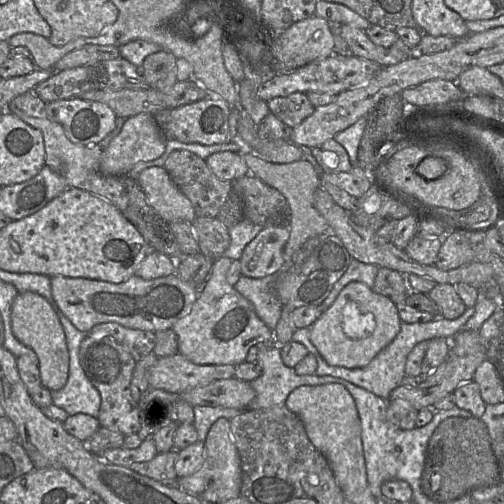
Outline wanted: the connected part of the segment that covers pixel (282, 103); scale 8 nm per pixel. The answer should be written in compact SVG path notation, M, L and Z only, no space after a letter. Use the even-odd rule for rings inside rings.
M301 92L273 98L267 105L270 113L291 129L310 116L315 109L307 95Z

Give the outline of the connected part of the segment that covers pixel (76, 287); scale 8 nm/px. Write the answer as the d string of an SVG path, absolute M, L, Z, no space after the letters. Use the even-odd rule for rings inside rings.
M135 274L120 283L62 275L52 276L50 281L52 296L59 309L83 333L89 333L93 326L105 322L153 332L171 329L200 293L200 288L182 281L176 274L151 280Z

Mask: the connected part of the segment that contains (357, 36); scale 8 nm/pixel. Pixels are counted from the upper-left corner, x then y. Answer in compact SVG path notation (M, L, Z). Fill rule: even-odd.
M348 24L334 26L339 26L339 34L348 44L351 54L356 57L370 60L382 67L394 65L403 60L394 57L389 48L375 45L367 37L365 30Z

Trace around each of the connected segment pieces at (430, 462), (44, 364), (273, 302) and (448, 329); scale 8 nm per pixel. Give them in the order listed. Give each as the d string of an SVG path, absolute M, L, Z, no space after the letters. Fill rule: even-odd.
M451 417L440 423L427 443L421 493L436 503L448 503L501 481L501 468L492 450L488 428L476 417Z
M31 291L18 293L11 307L11 327L17 340L36 353L42 386L50 391L62 389L68 379L69 352L63 327L50 303Z
M278 274L262 278L250 278L241 275L234 288L254 307L257 316L265 325L274 331L279 321L282 304L276 295L276 279Z
M466 308L465 312L454 320L434 319L431 322L426 323L404 323L401 322L400 331L394 340L383 348L373 360L365 367L349 369L339 366L329 365L323 357L319 354L316 347L311 343L309 338L309 328L299 328L295 329L293 332L291 341L299 342L303 344L309 353L313 354L317 361L317 368L314 375L317 376L333 376L337 378L344 379L356 386L364 388L365 390L377 395L378 397L388 400L390 393L398 386L402 385L402 380L405 375L405 365L408 354L411 350L420 342L426 340L432 340L434 338L446 338L453 339L460 331L463 330L465 323L469 318L475 313L475 308Z

